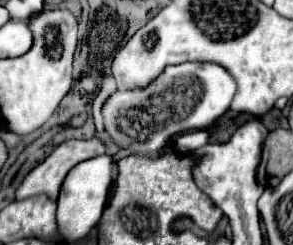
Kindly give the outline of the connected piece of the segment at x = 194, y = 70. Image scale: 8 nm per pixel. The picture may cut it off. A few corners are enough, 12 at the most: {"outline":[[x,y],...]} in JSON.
{"outline":[[180,63],[146,89],[116,91],[106,131],[134,155],[230,109],[234,77]]}

